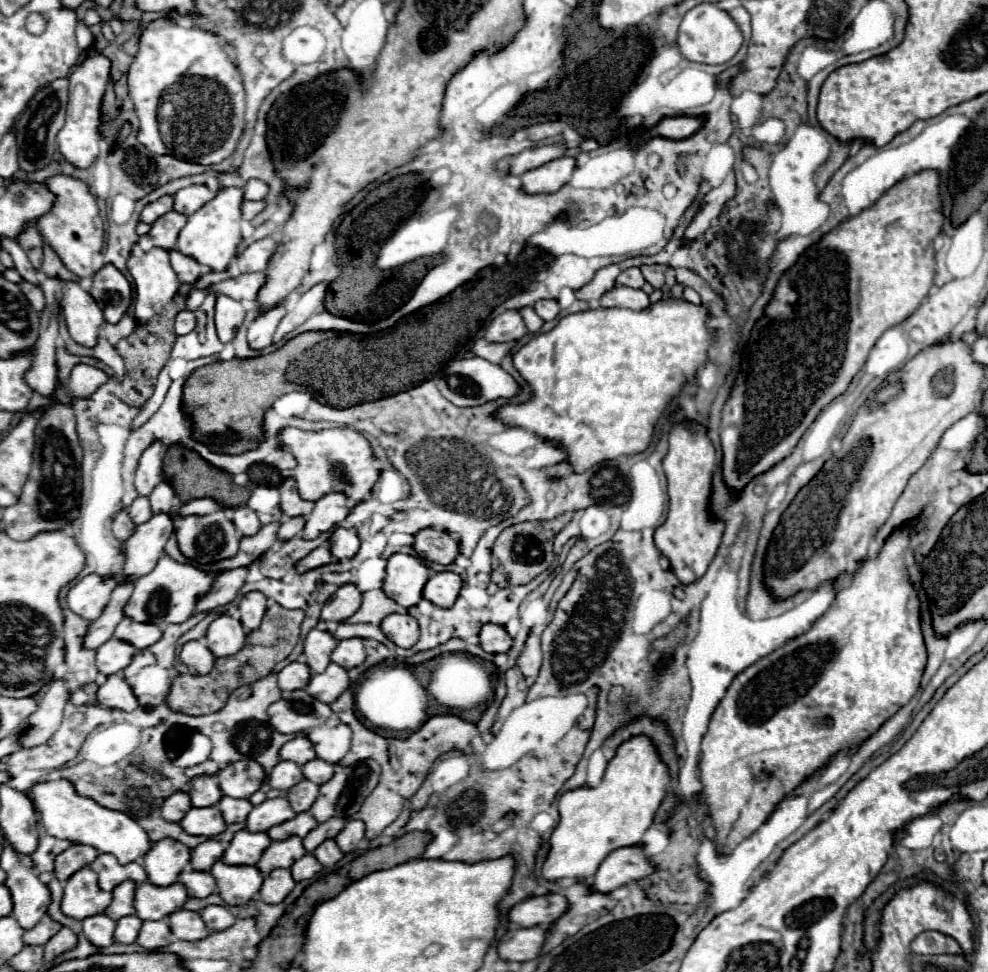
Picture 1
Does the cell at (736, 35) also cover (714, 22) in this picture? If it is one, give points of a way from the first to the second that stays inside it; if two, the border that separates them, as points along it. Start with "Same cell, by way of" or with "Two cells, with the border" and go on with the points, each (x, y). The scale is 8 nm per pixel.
Same cell, by way of (724, 35)

